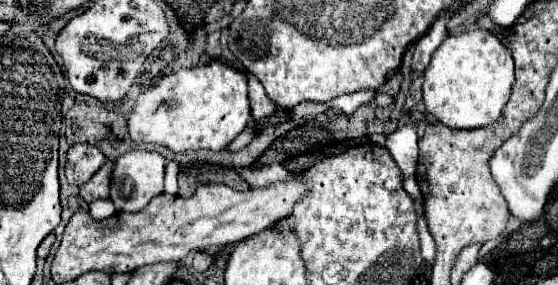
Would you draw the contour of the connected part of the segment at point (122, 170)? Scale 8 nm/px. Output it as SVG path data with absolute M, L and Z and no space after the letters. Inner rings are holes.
M130 151L116 159L112 177L110 177L110 199L116 211L140 211L144 209L152 197L160 195L164 189L164 167L166 159L158 153L148 151Z

